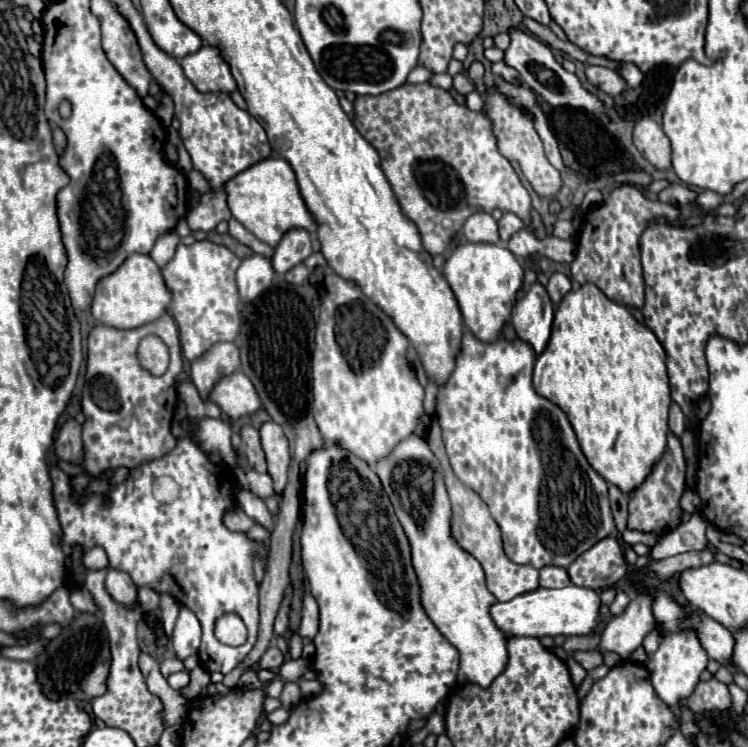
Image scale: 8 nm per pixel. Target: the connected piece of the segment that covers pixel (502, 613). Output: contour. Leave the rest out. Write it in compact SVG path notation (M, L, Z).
M569 585L563 589L537 587L535 591L513 597L505 603L493 603L489 607L491 619L507 635L519 637L545 637L545 635L589 635L595 631L599 619L599 595L593 589Z

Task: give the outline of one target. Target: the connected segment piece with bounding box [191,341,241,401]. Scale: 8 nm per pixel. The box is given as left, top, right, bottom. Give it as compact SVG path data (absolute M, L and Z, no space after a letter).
M215 343L209 351L205 351L199 359L191 363L191 381L199 389L199 395L203 401L207 401L207 395L215 381L219 377L225 377L239 369L239 349L235 343Z

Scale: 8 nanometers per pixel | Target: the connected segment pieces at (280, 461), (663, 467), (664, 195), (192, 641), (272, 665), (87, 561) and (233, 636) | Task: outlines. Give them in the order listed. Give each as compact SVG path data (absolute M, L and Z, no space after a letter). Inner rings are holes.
M265 421L259 427L261 435L261 445L267 457L267 467L269 475L273 479L273 487L277 493L281 493L287 485L287 471L289 471L289 447L287 447L287 437L275 421Z
M669 433L667 449L665 449L663 457L655 463L655 467L651 469L647 479L629 493L627 529L635 529L635 531L643 531L643 533L665 533L665 531L677 529L681 523L681 515L683 515L683 511L679 507L683 489L685 489L685 457L683 457L679 439L673 437L673 433Z
M672 184L658 194L658 199L664 203L677 204L679 206L695 200L697 193L683 184Z
M181 607L175 629L173 629L171 647L179 659L187 659L189 655L197 653L199 643L201 643L201 625L197 617L189 613L189 609Z
M273 645L265 651L265 655L261 657L261 661L257 663L255 669L271 669L271 671L277 671L281 667L281 663L285 661L285 655Z
M93 547L91 551L85 553L83 565L87 569L103 569L103 567L109 565L109 561L107 561L107 555L105 555L105 551L101 547Z
M225 613L215 621L215 637L227 645L243 645L247 637L245 623L235 613Z

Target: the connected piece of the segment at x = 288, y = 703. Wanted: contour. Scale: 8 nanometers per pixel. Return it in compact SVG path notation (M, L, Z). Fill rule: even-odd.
M285 683L285 689L281 693L281 703L285 709L293 709L299 701L301 701L301 693L299 693L299 687L297 683Z

